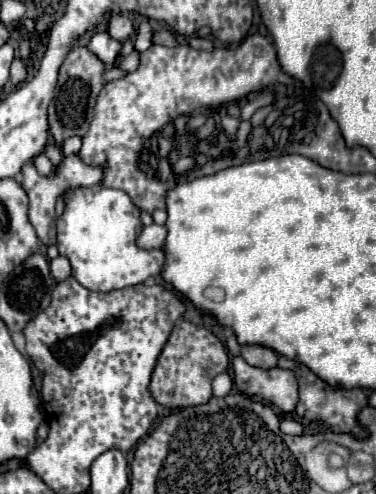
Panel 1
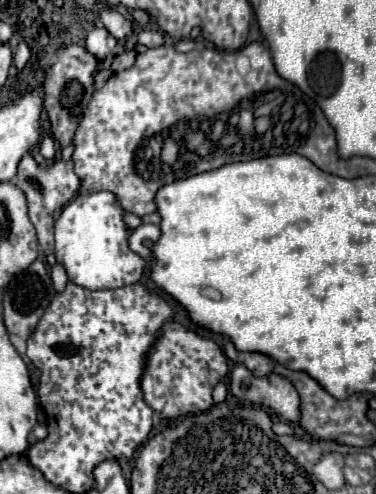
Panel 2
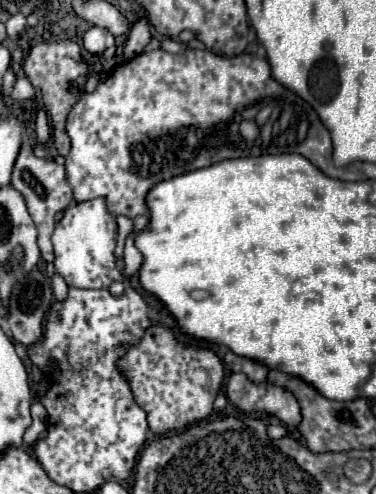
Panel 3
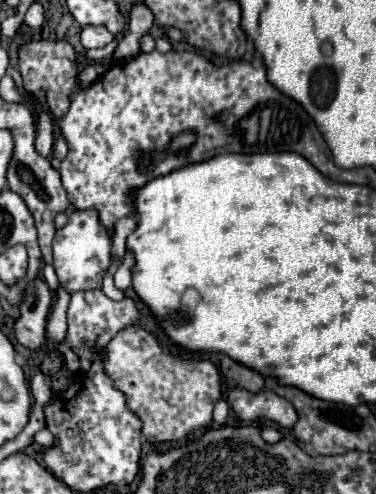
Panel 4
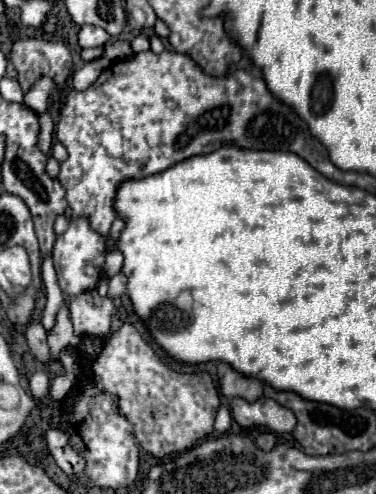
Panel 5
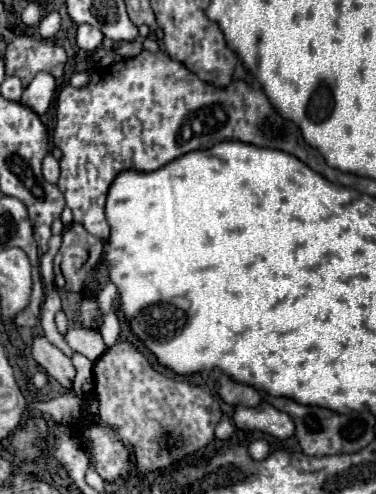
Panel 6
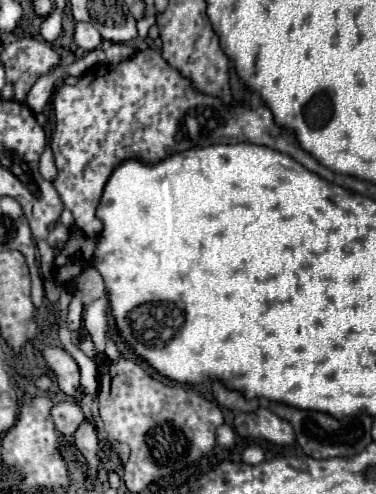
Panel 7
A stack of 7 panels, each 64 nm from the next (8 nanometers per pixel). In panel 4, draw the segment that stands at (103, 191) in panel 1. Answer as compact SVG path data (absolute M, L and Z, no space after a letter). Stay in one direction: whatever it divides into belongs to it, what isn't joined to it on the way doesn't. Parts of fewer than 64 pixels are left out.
M96 208L88 210L72 210L68 214L66 226L56 230L54 236L54 270L58 274L60 284L68 292L78 290L94 290L102 288L102 280L112 262L112 232L100 222L100 214Z

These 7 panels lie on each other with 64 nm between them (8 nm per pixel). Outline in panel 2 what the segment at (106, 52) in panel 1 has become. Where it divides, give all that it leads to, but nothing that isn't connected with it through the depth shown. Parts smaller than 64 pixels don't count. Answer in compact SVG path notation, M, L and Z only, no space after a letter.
M94 28L88 38L86 38L86 50L92 52L98 60L104 60L106 56L112 54L116 46L116 40L110 36L110 32L106 28Z

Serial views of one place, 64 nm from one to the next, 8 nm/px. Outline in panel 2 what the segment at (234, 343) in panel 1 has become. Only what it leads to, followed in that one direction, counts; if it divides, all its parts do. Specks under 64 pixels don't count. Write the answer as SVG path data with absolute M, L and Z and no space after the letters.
M230 340L224 344L224 354L232 362L244 362L244 366L250 368L256 376L266 376L274 368L274 360L270 356L260 354L260 352L238 352Z

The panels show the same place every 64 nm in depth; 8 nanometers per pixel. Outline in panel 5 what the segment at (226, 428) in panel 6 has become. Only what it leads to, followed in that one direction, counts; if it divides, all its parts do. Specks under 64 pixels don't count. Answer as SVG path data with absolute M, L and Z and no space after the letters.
M220 406L218 412L216 412L216 424L214 428L218 432L228 432L230 430L230 424L232 424L232 416L230 416L230 410L226 406Z

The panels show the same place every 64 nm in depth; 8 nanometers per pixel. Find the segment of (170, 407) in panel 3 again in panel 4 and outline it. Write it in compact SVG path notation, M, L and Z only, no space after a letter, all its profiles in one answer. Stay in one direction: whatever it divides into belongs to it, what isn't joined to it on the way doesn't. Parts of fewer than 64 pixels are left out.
M126 328L108 344L108 358L106 358L106 372L112 376L114 386L120 388L128 396L128 408L136 412L142 420L142 434L150 442L168 442L168 440L180 440L186 434L190 434L196 428L208 426L212 422L212 408L216 400L222 398L222 376L218 366L212 360L204 358L180 358L168 352L156 334L144 330L144 328Z

